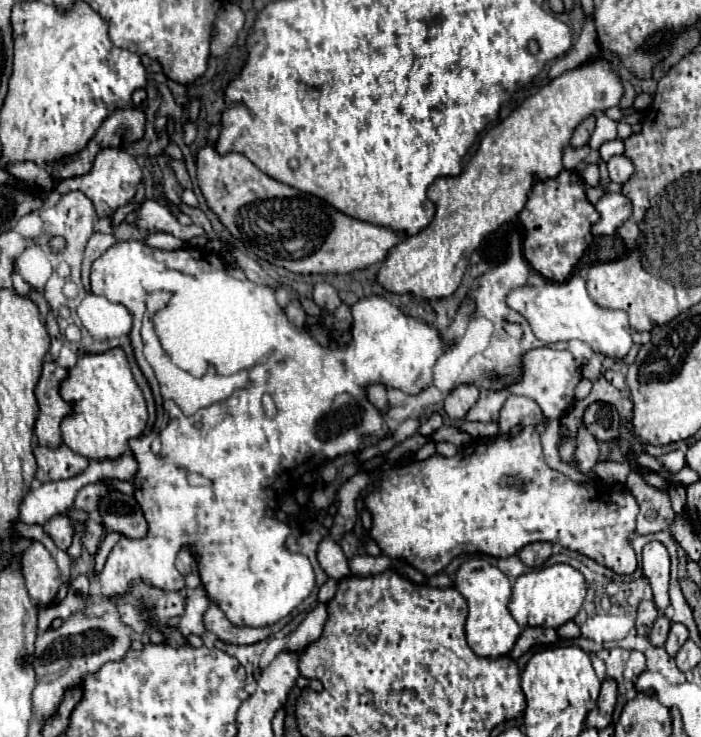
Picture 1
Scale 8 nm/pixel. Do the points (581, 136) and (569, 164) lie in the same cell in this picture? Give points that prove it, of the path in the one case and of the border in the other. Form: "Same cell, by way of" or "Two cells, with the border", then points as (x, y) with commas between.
Two cells, with the border (570, 145), (572, 148), (582, 148), (582, 146), (588, 145)

